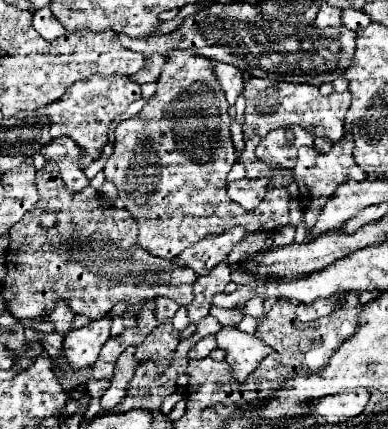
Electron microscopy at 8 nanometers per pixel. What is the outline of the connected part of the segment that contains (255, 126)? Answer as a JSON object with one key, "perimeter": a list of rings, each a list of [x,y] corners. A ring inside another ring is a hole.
{"perimeter":[[[251,78],[247,82],[245,88],[246,109],[243,120],[243,135],[245,148],[241,152],[239,161],[246,168],[247,178],[269,178],[269,188],[277,188],[277,186],[287,186],[291,184],[293,172],[287,168],[281,170],[273,170],[271,166],[267,166],[265,162],[261,162],[259,158],[255,158],[255,148],[260,140],[266,134],[275,128],[299,125],[305,130],[309,130],[313,136],[317,138],[325,138],[325,140],[339,140],[345,130],[343,130],[343,118],[345,112],[351,106],[351,94],[345,92],[331,92],[329,96],[323,96],[319,92],[319,87],[309,84],[295,84],[288,82],[276,82],[267,79]],[[263,84],[263,86],[259,86]],[[257,160],[257,161],[256,161]],[[256,161],[256,162],[255,162]]]}

